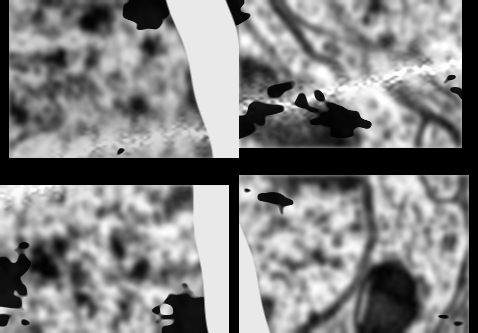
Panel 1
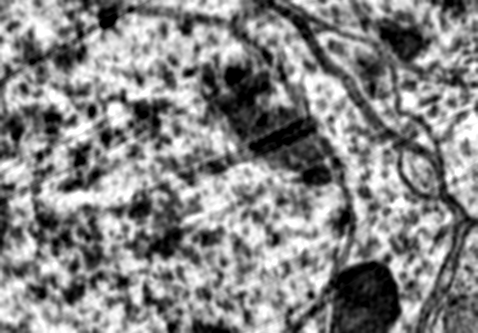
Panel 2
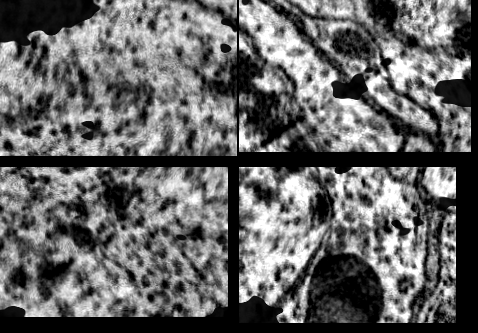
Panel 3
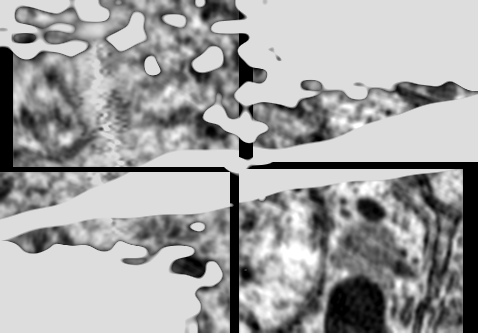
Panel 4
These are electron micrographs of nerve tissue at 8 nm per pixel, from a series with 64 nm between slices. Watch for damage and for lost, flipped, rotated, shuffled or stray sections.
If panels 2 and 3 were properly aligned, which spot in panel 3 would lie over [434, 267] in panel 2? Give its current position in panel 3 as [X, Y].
[417, 265]

